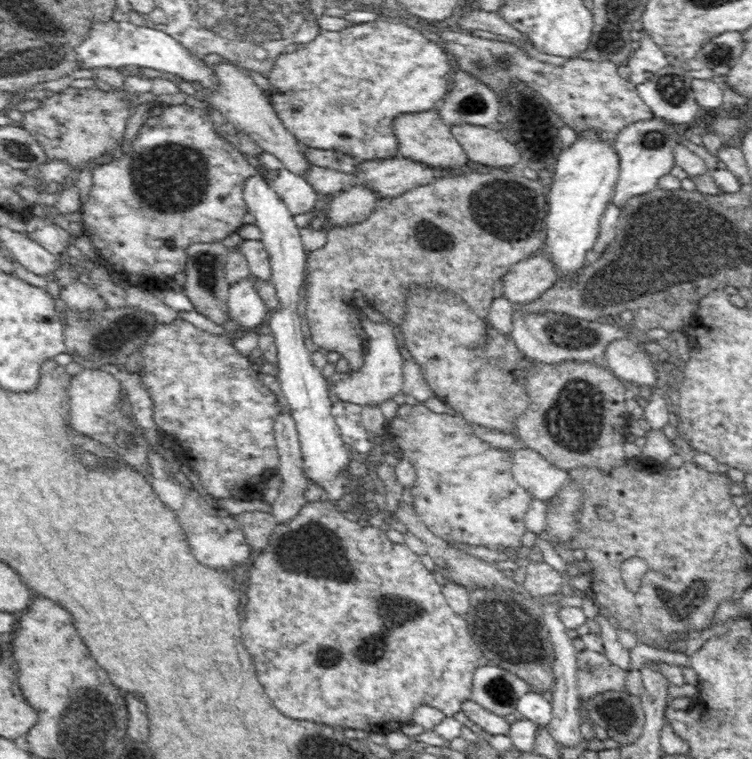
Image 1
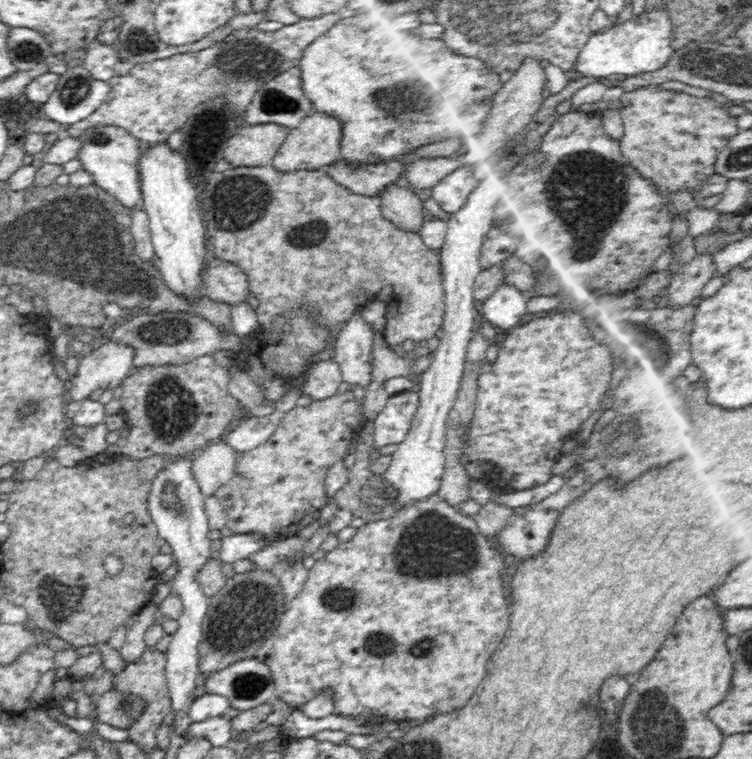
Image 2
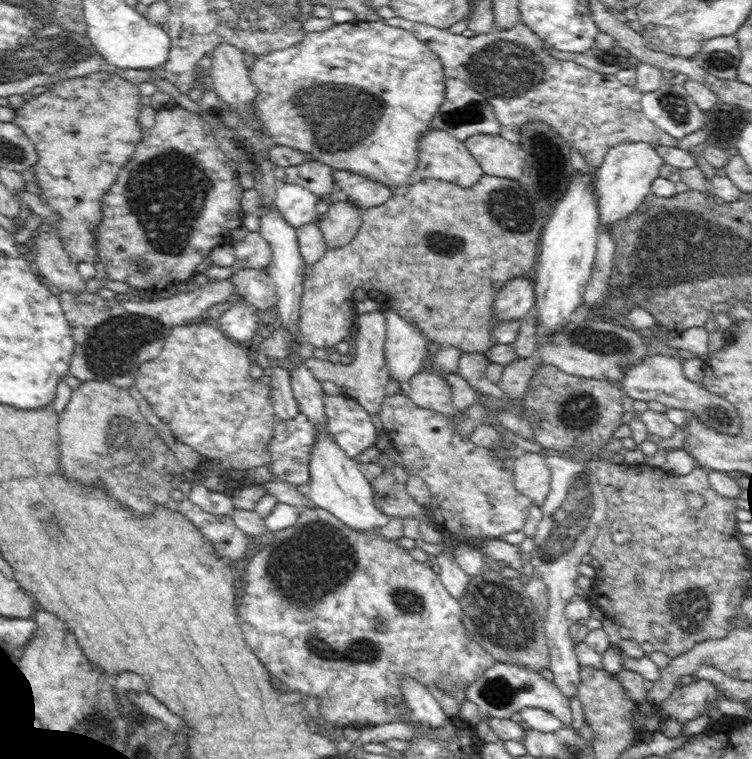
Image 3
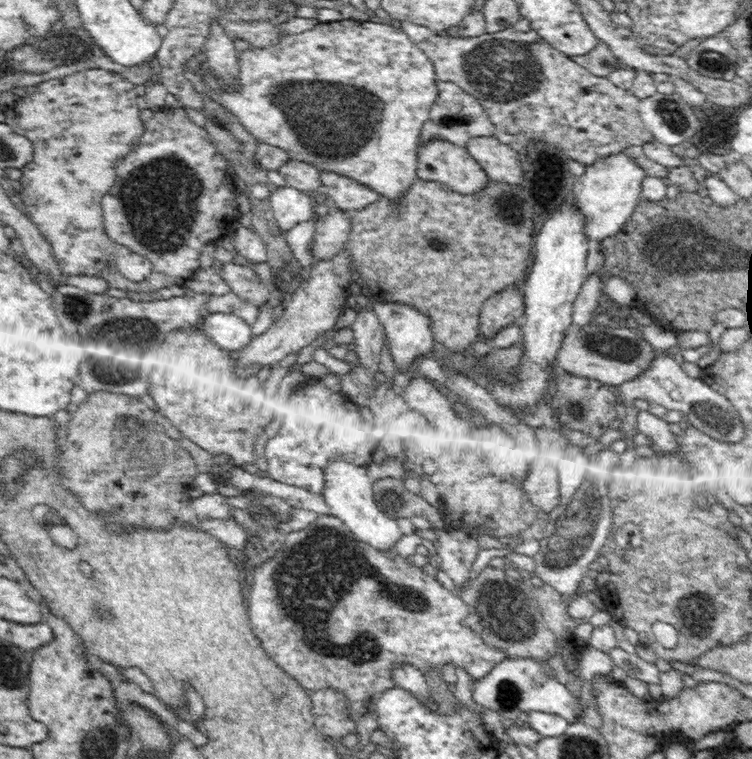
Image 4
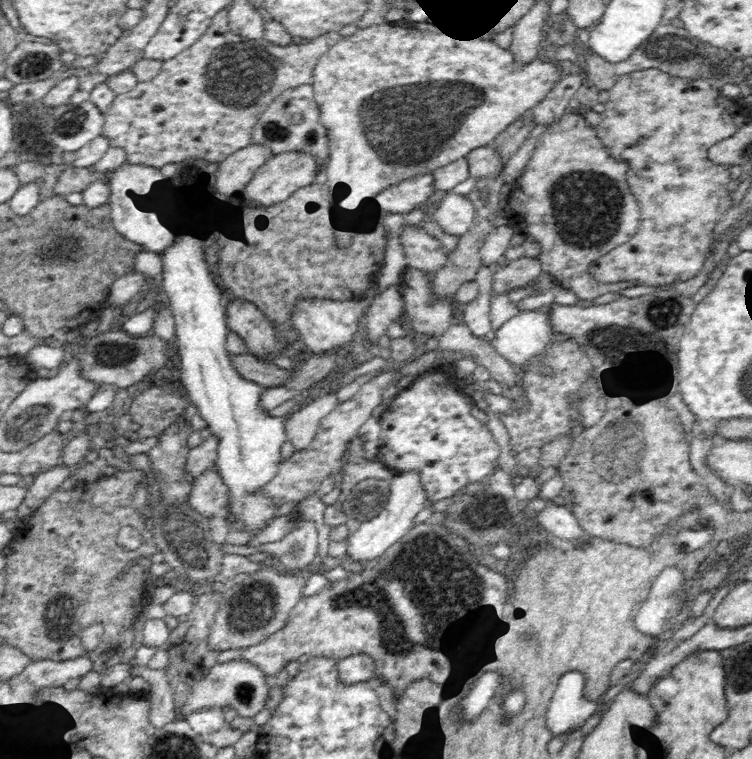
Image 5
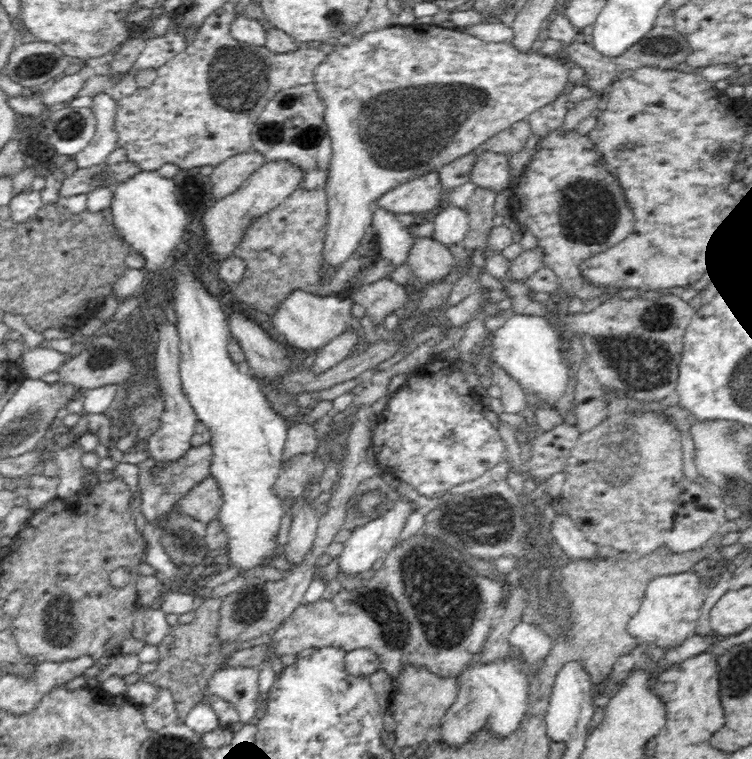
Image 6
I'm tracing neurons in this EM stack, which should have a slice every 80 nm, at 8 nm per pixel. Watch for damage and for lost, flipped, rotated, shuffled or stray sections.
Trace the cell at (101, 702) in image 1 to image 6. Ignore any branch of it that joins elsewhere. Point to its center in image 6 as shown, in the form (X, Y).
(692, 710)

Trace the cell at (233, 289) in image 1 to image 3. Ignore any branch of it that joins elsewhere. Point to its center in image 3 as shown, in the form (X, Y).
(240, 323)

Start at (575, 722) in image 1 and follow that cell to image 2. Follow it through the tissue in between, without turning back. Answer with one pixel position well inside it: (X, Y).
(177, 506)

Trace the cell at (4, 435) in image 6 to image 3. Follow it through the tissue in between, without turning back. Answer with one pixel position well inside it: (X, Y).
(661, 378)

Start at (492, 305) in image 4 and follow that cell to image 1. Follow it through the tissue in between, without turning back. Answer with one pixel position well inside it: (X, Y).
(527, 281)

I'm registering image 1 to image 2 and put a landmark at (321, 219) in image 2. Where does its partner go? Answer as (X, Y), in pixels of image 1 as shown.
(426, 226)

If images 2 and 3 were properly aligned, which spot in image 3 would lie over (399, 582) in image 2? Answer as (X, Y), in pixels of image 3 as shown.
(348, 589)

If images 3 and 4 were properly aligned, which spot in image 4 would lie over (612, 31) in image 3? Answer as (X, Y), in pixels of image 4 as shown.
(606, 30)

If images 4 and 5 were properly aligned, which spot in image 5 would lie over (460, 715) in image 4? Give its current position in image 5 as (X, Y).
(297, 714)

